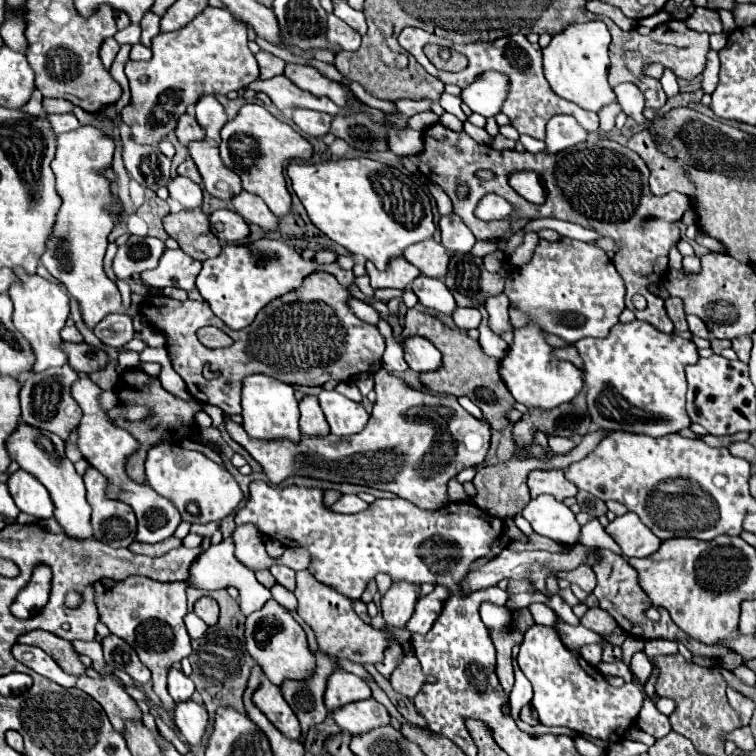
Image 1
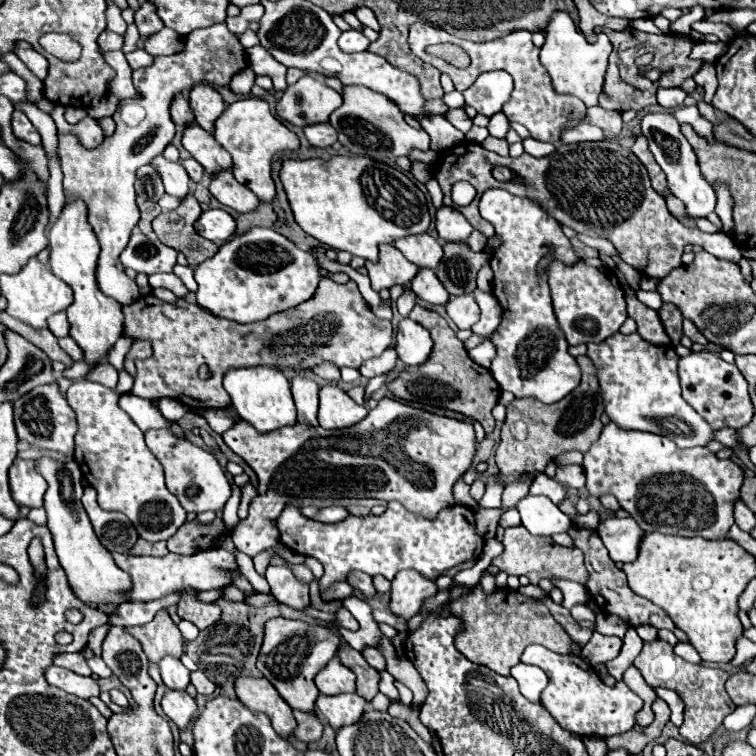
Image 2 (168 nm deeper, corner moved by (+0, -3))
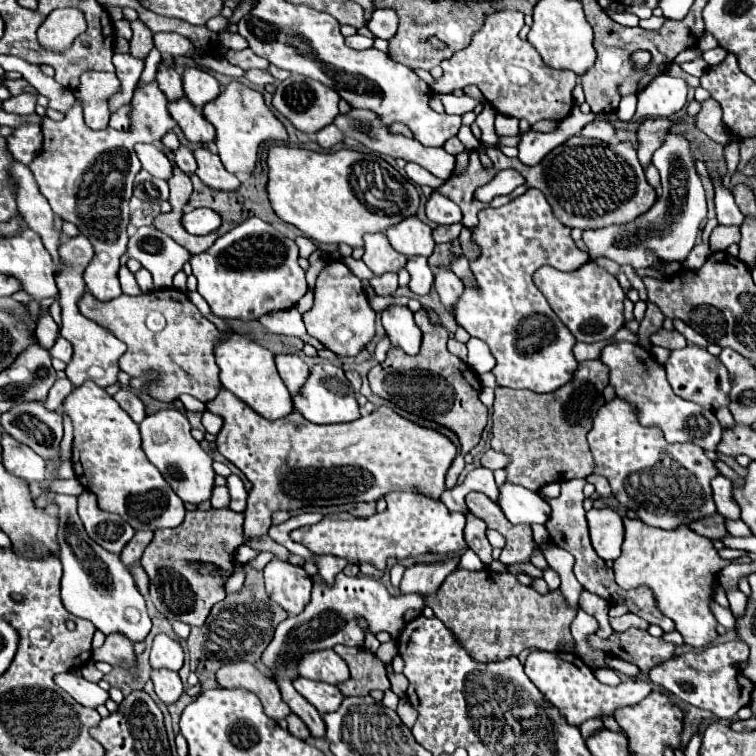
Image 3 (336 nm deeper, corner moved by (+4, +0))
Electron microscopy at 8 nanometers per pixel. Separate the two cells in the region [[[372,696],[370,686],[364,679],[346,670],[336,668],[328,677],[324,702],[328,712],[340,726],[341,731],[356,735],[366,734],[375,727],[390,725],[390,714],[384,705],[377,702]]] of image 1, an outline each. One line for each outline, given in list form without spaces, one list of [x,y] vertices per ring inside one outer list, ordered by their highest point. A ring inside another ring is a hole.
[[[336,668],[328,677],[324,702],[328,712],[332,713],[338,707],[346,706],[351,702],[359,702],[359,700],[369,700],[371,696],[372,690],[364,679],[346,670]]]
[[[374,698],[351,702],[330,713],[341,731],[356,735],[366,734],[375,727],[390,725],[390,714]]]

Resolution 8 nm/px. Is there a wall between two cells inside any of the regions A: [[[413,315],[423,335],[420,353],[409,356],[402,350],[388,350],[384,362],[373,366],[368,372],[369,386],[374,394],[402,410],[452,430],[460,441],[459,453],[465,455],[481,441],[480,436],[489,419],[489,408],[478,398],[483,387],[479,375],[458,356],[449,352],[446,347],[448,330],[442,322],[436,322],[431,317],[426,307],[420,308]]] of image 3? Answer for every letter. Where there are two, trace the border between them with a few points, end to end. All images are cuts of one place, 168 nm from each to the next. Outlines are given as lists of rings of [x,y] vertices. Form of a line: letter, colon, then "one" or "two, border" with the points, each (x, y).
A: one

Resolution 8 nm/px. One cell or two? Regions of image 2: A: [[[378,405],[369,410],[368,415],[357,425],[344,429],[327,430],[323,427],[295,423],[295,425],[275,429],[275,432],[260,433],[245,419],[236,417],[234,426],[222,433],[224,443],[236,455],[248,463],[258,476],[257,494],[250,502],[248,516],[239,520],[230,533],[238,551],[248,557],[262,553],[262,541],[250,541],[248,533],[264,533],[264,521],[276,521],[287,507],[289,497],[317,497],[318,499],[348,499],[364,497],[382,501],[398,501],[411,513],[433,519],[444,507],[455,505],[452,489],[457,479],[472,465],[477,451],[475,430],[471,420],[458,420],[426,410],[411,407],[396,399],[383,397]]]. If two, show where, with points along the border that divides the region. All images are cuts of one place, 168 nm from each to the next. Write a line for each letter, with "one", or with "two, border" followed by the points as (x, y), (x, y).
A: one

